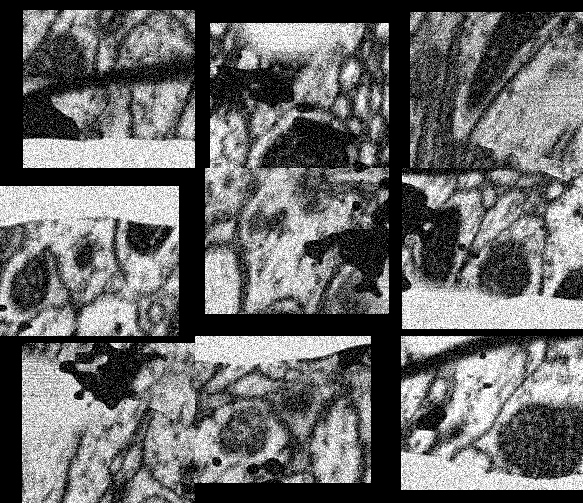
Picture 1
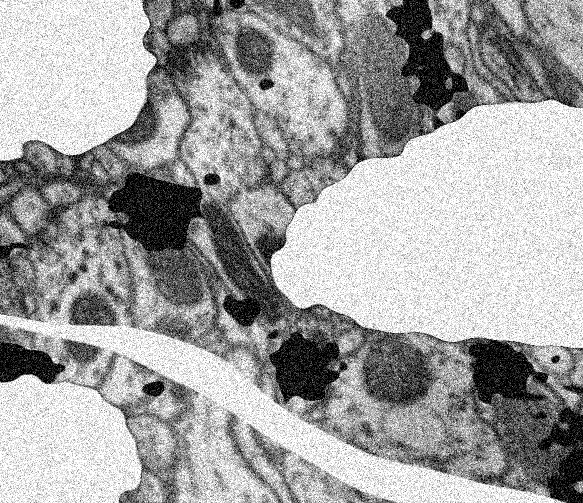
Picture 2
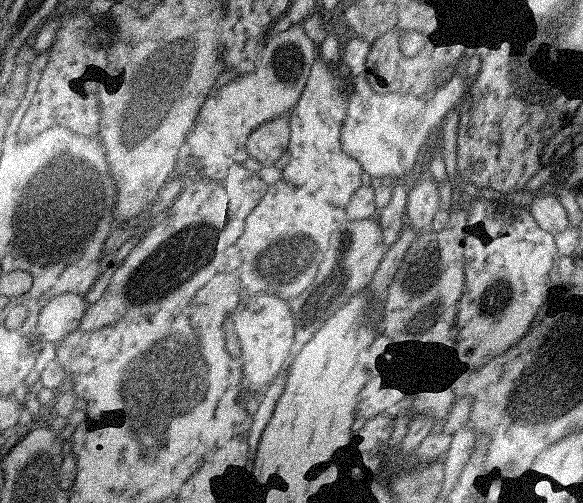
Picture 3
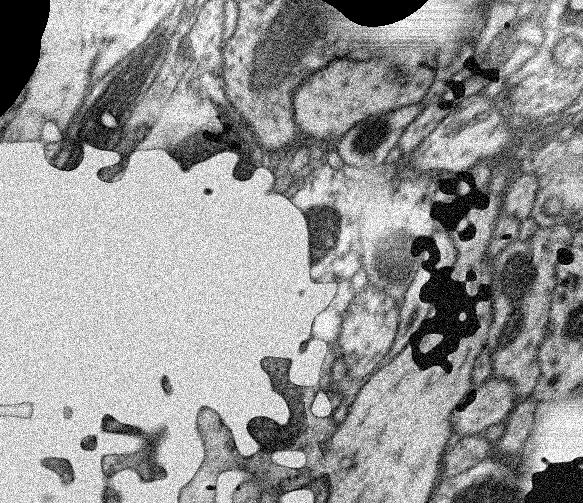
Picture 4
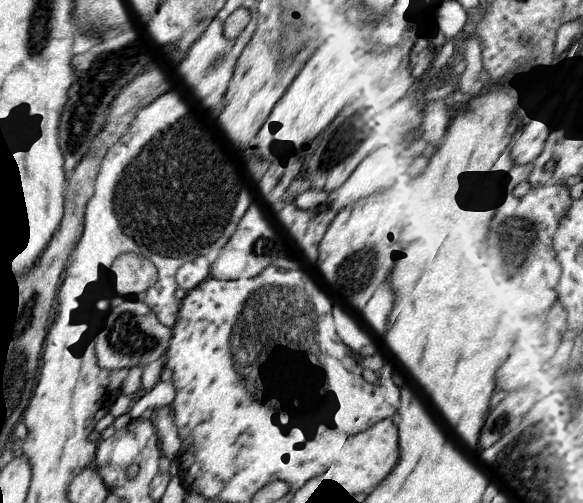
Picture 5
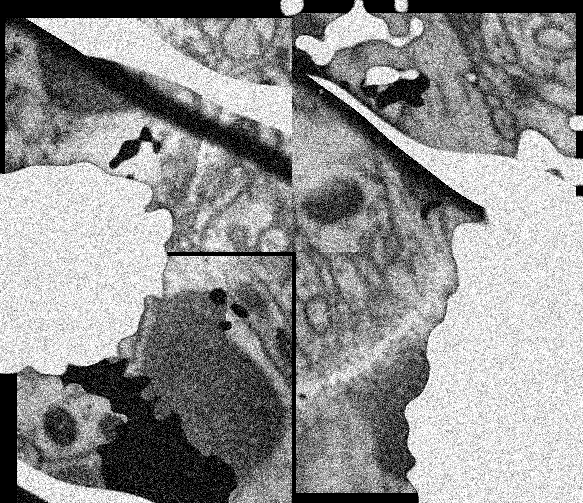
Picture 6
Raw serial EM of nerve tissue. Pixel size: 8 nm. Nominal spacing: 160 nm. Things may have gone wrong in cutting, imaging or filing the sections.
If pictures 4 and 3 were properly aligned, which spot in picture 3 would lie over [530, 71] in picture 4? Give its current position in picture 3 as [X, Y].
[390, 50]

